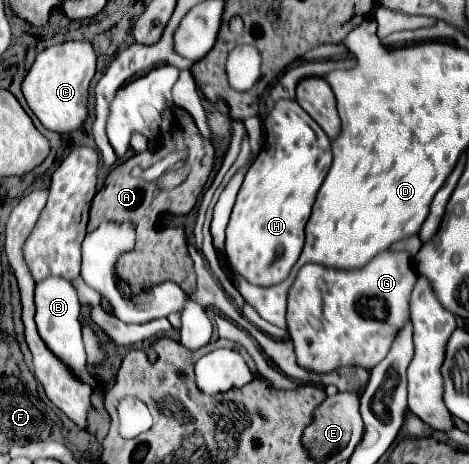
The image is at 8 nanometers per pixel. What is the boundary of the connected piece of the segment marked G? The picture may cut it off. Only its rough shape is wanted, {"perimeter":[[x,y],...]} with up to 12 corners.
{"perimeter":[[409,252],[305,264],[299,366],[377,366],[411,320]]}

